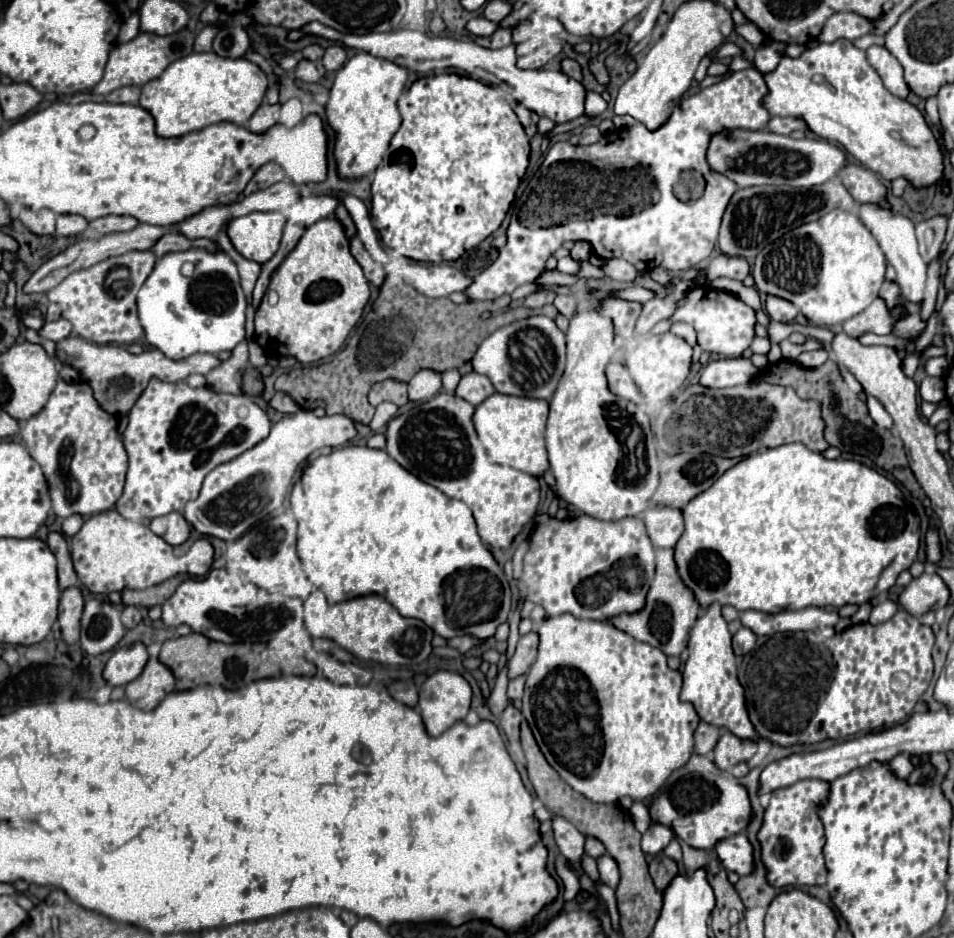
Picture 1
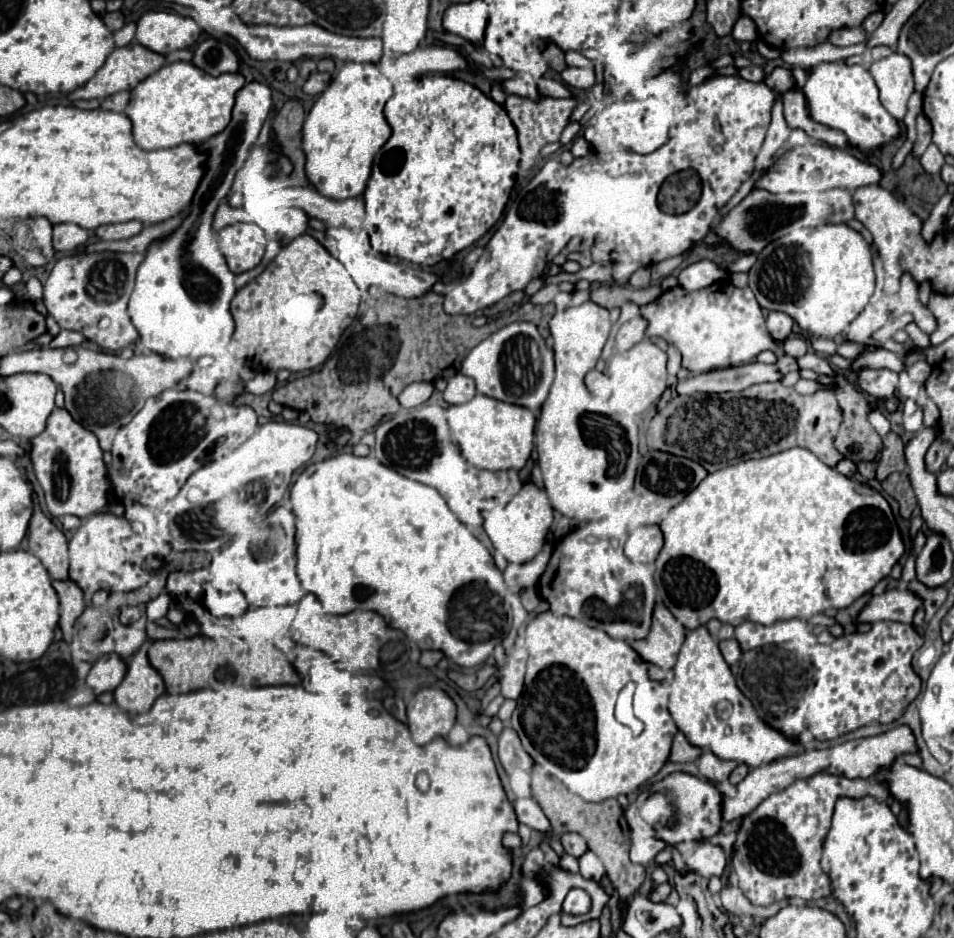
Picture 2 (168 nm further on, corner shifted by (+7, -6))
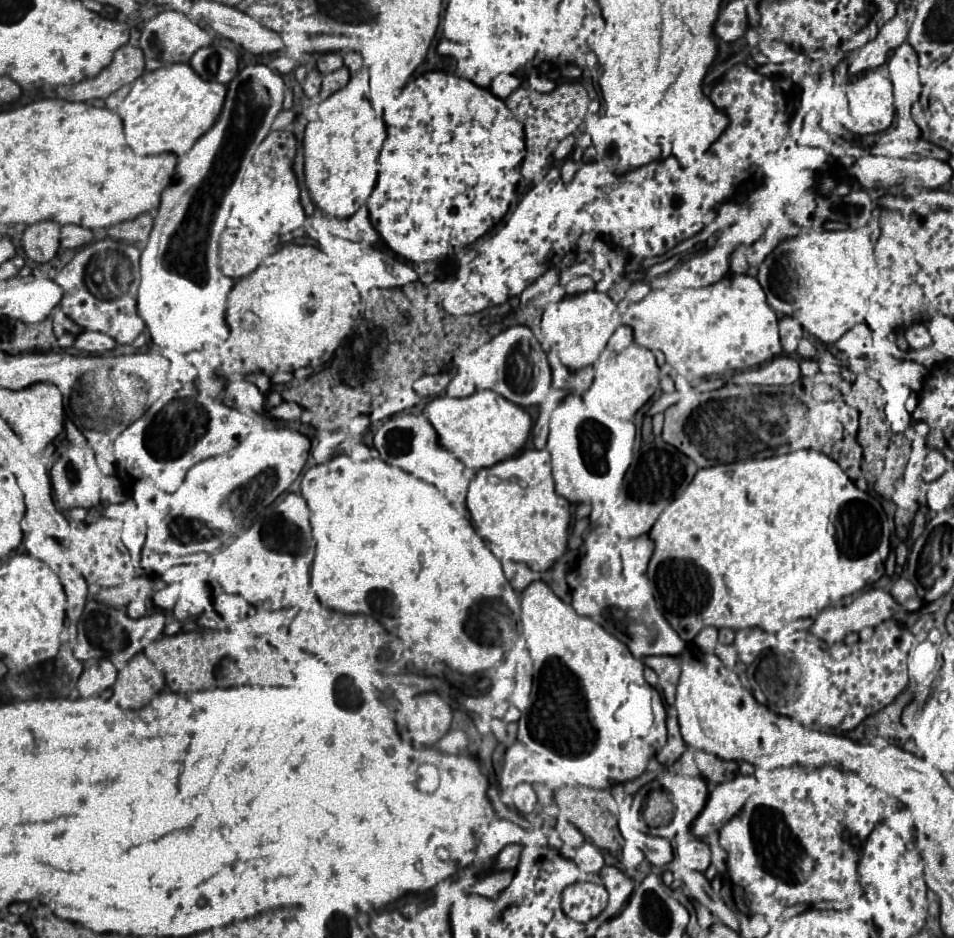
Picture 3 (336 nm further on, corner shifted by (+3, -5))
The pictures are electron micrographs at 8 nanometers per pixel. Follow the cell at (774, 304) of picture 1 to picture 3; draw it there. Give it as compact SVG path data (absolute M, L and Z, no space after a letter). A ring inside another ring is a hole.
M780 317L778 321L778 331L780 331L780 341L784 345L784 351L788 353L794 353L802 335L804 335L804 329L802 325L798 325L798 321L794 321L794 317Z

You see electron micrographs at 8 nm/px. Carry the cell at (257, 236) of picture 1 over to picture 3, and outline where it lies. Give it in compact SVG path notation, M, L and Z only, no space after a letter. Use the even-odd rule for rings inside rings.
M248 227L226 229L220 237L220 267L228 277L240 279L262 263L264 251L264 241Z

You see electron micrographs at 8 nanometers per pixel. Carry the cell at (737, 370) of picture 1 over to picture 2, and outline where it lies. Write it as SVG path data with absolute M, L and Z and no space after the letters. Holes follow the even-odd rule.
M782 356L776 360L776 364L750 362L744 366L712 370L706 374L690 376L684 382L676 382L676 392L678 394L694 394L694 392L714 394L714 392L744 390L762 382L778 382L792 370L798 370L798 364L792 356Z

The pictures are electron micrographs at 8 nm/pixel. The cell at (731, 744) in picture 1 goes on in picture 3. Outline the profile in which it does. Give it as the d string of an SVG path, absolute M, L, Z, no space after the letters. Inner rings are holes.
M708 755L706 761L700 761L700 771L710 783L722 783L722 781L730 781L732 777L738 775L738 763Z

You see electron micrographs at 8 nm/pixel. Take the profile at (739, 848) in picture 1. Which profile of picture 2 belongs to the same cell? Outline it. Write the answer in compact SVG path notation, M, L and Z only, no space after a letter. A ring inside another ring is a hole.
M706 842L706 844L700 844L692 854L686 856L686 864L688 864L690 872L694 872L702 878L722 876L724 864L726 864L726 854L720 846Z

